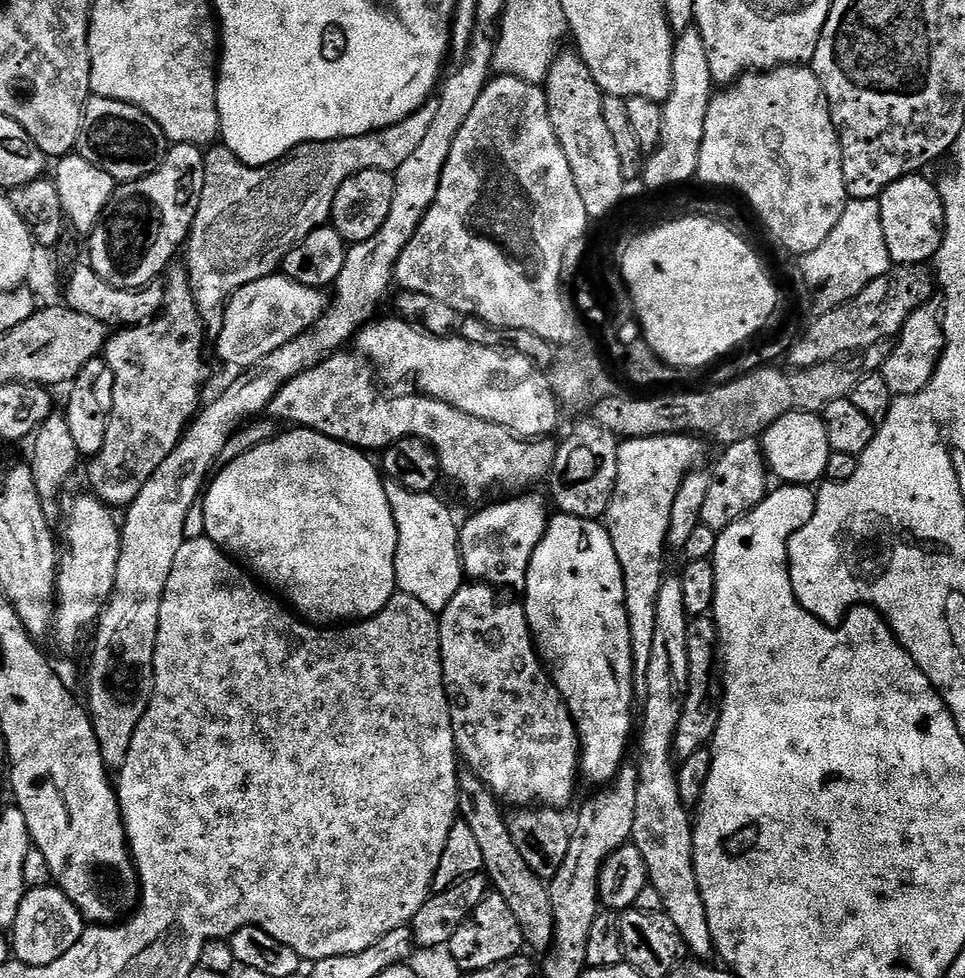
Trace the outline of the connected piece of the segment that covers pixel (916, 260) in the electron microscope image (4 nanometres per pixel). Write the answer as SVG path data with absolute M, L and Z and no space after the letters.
M924 174L903 176L898 182L886 186L886 190L878 197L882 210L882 238L886 238L886 250L893 265L927 265L944 241L944 203L940 197L939 187L935 183L931 184L926 177Z

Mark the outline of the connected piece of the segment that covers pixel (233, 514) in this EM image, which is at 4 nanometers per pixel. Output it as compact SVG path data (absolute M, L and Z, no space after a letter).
M293 427L291 430L284 431L288 432L283 433L281 431L272 440L268 440L256 448L250 448L240 456L235 456L232 460L227 461L223 465L225 468L222 469L223 467L221 467L211 477L210 483L207 485L206 491L202 496L204 536L207 539L213 540L223 552L227 552L233 560L239 562L245 569L255 573L269 589L277 588L281 592L279 595L307 623L313 626L340 626L345 622L369 620L371 616L377 616L388 605L390 598L395 596L398 591L396 587L396 575L394 574L398 530L394 522L394 514L390 510L390 502L386 498L386 490L384 489L386 483L385 477L377 465L376 469L364 457L367 455L361 449L354 448L351 444L343 444L340 440L312 432L308 428Z

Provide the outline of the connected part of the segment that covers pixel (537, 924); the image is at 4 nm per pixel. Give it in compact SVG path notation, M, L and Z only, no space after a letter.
M467 770L460 772L460 811L458 816L459 819L466 822L466 826L470 826L470 830L474 833L478 846L482 850L484 872L495 895L506 898L506 906L510 906L510 910L514 910L514 918L518 918L518 922L522 926L527 947L529 949L537 948L540 954L547 953L552 947L552 937L556 935L554 910L550 906L547 883L540 880L538 874L534 874L534 870L530 870L530 866L526 866L526 858L522 858L522 854L518 854L518 846L514 846L514 838L510 838L505 809L496 799L496 795L489 790L486 782L482 782L482 778L478 778L474 773Z

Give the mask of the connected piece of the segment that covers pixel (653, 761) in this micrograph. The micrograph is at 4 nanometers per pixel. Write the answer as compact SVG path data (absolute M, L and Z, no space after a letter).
M672 574L664 579L662 582L662 590L658 590L658 615L656 616L656 623L654 629L654 647L650 654L650 670L646 672L646 686L642 689L642 696L644 696L644 729L639 729L638 740L640 736L640 761L638 767L640 769L640 785L638 786L638 806L634 806L634 830L632 831L631 843L636 845L638 850L642 850L642 858L646 858L646 866L648 870L648 882L654 889L658 890L662 902L664 903L663 912L674 922L674 926L678 926L678 934L682 934L682 942L686 942L689 953L697 961L708 962L713 959L716 951L716 943L710 934L710 922L706 918L706 906L702 902L702 894L698 886L698 878L696 877L696 867L694 866L694 838L692 837L692 830L694 827L693 817L690 815L690 809L684 805L682 798L678 794L678 778L676 777L678 771L678 760L674 755L676 747L676 733L678 732L678 722L682 722L682 710L684 703L688 697L688 679L690 678L690 662L686 654L686 630L688 629L689 614L686 606L682 602L682 582L679 575Z

